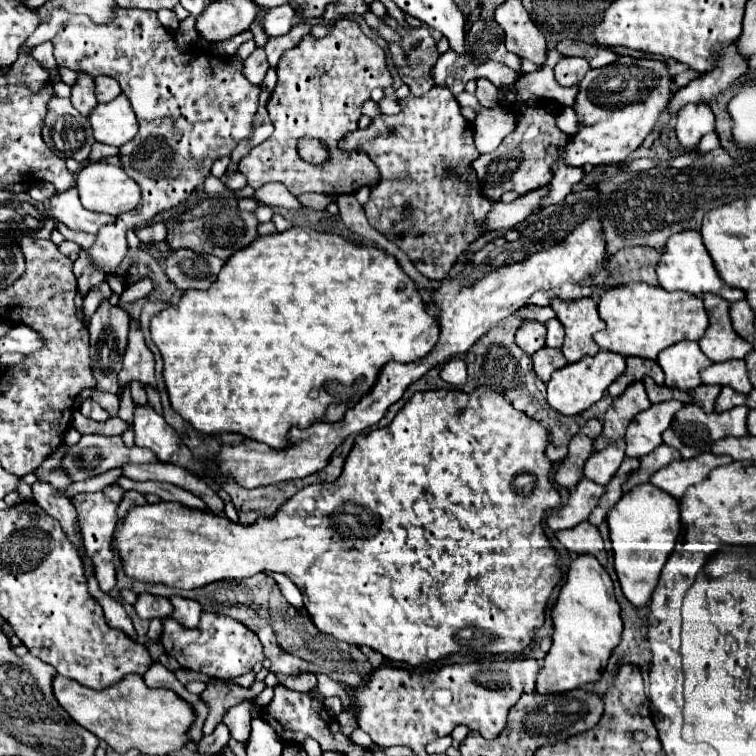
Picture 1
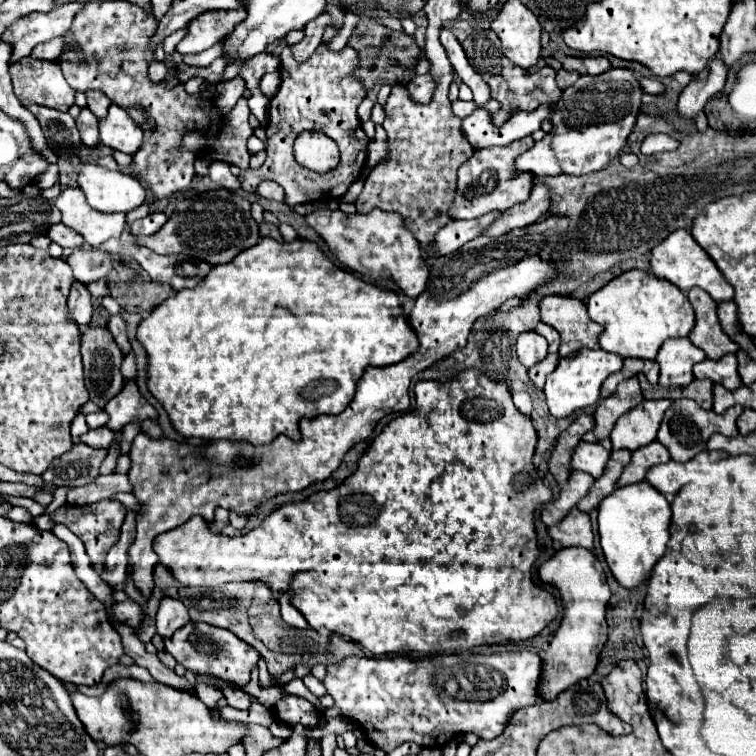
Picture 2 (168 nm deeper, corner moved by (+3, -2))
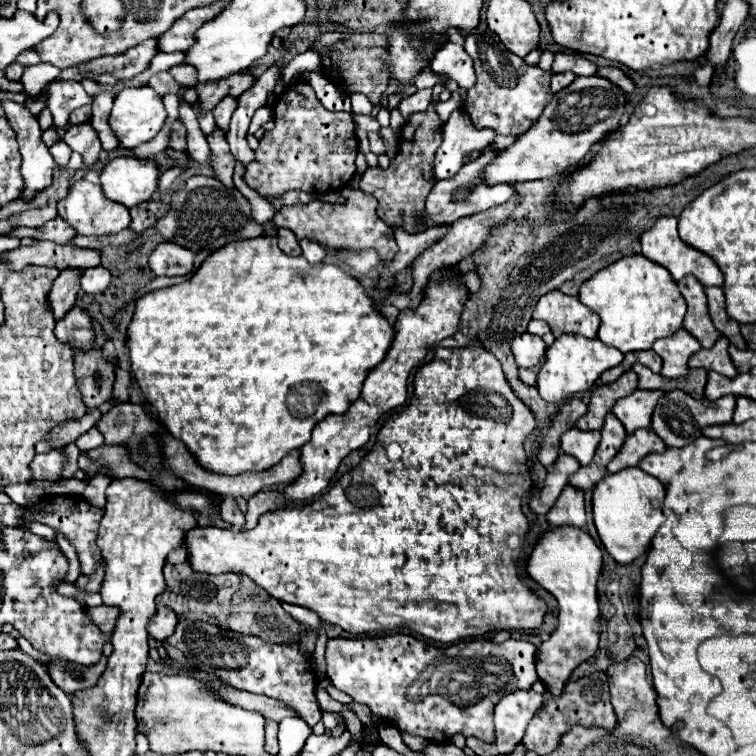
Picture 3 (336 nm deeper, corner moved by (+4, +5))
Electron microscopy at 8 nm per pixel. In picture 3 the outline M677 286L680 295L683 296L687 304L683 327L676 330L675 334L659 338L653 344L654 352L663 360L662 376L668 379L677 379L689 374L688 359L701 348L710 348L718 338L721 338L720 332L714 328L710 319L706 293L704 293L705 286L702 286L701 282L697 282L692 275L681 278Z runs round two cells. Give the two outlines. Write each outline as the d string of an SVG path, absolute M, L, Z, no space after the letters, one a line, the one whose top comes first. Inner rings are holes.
M692 275L681 278L677 286L687 304L683 328L695 336L702 348L710 348L718 338L721 338L721 334L712 325L704 293L705 286L697 282Z
M681 327L665 338L654 341L653 349L661 360L662 376L668 379L677 379L689 374L688 359L701 350L702 346L693 334Z

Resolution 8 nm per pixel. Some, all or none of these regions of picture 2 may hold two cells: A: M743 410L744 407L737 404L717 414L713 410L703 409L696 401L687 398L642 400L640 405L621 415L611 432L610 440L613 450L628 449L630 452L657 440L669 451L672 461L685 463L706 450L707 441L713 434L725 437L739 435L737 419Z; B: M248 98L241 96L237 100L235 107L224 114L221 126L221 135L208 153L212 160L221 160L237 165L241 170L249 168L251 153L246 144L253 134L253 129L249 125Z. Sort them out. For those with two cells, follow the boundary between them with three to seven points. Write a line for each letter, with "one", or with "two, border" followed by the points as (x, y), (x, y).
A: two, border (672, 400), (662, 416), (656, 439)
B: one

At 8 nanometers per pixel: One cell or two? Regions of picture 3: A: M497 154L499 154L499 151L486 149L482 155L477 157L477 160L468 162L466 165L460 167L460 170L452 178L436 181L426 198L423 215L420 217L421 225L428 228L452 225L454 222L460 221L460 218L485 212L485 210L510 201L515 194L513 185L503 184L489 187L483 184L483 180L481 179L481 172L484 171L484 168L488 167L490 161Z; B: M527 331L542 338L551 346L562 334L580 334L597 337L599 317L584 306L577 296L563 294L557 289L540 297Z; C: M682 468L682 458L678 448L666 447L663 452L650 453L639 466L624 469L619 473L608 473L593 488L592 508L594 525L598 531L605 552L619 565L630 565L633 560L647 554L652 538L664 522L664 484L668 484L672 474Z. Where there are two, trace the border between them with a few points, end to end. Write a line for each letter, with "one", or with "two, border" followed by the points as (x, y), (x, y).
A: one
B: two, border (533, 319), (541, 319), (556, 337)
C: two, border (638, 466), (651, 474), (663, 484)

